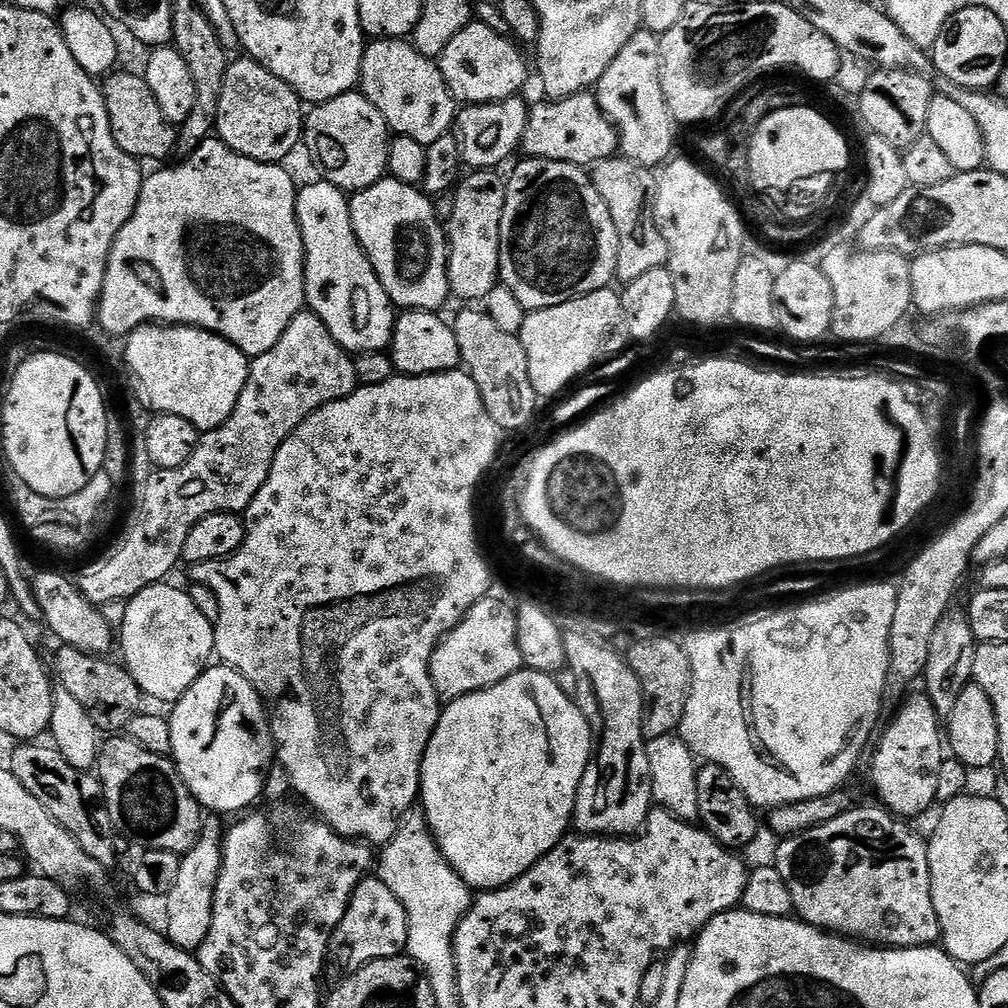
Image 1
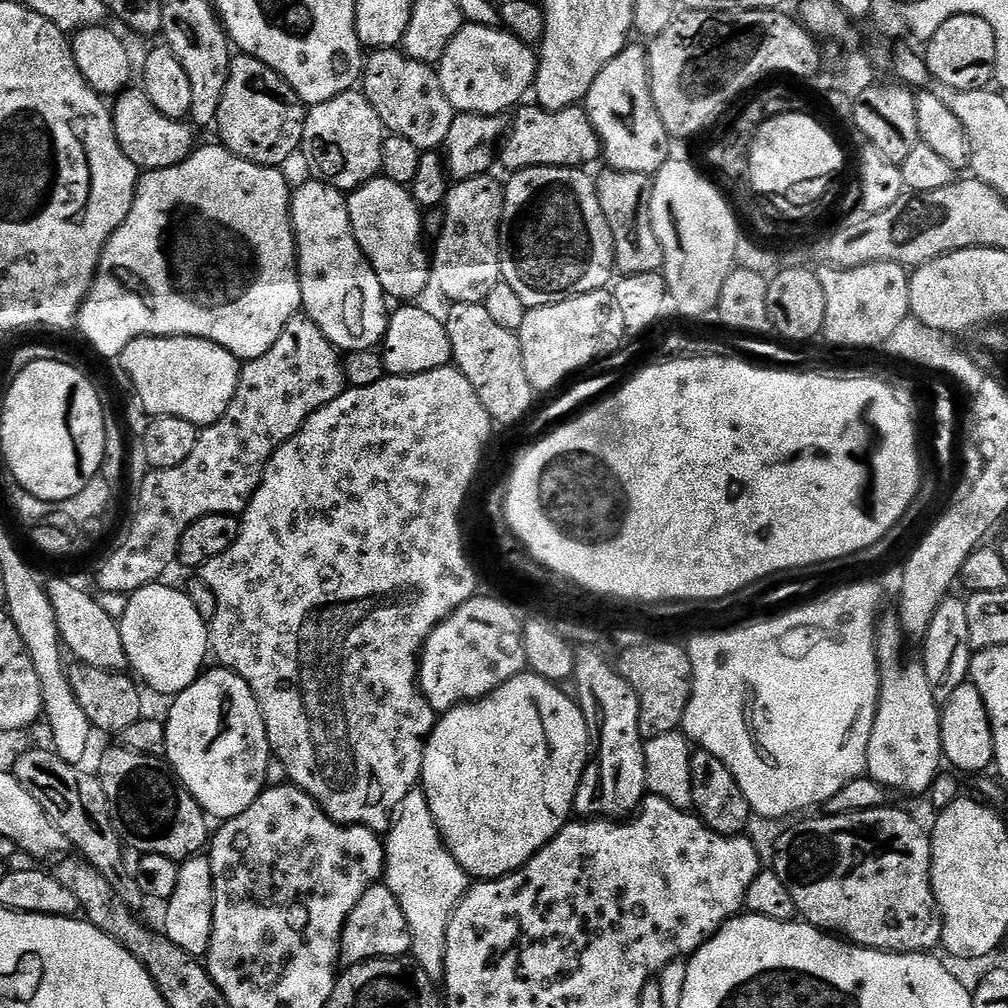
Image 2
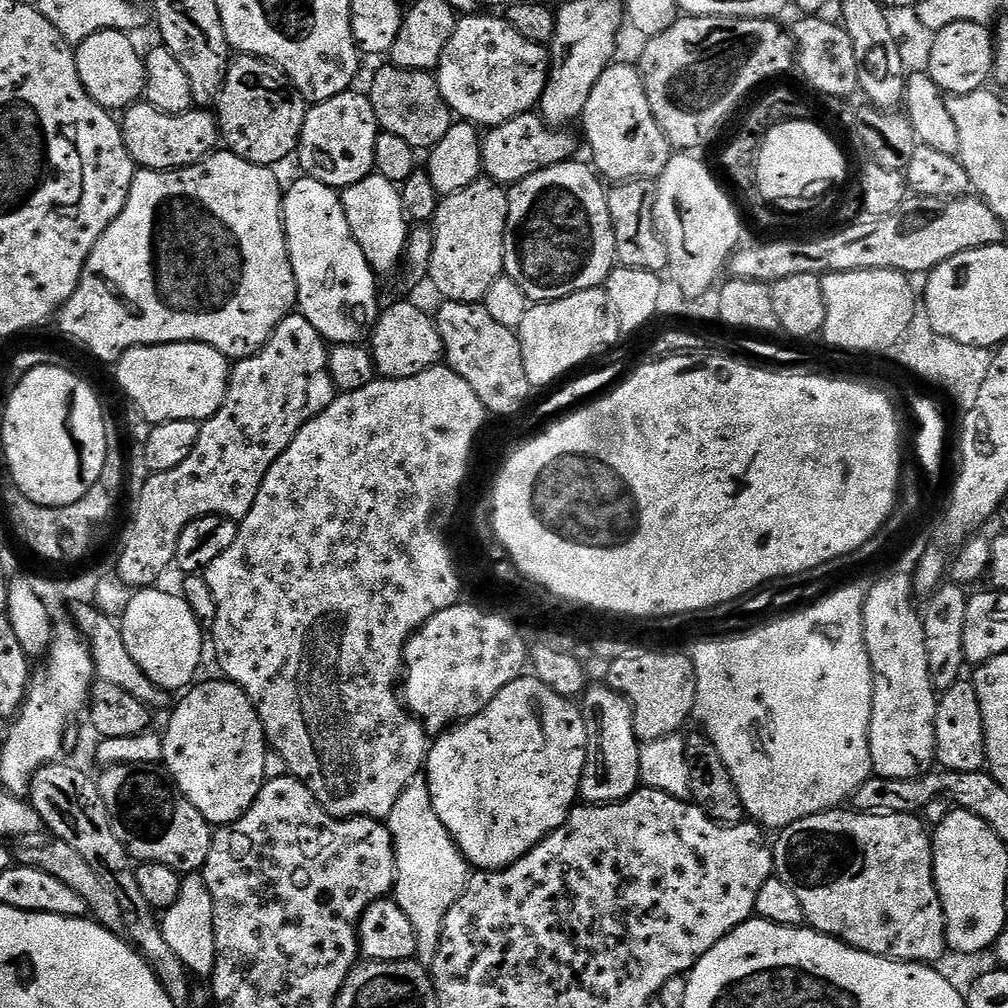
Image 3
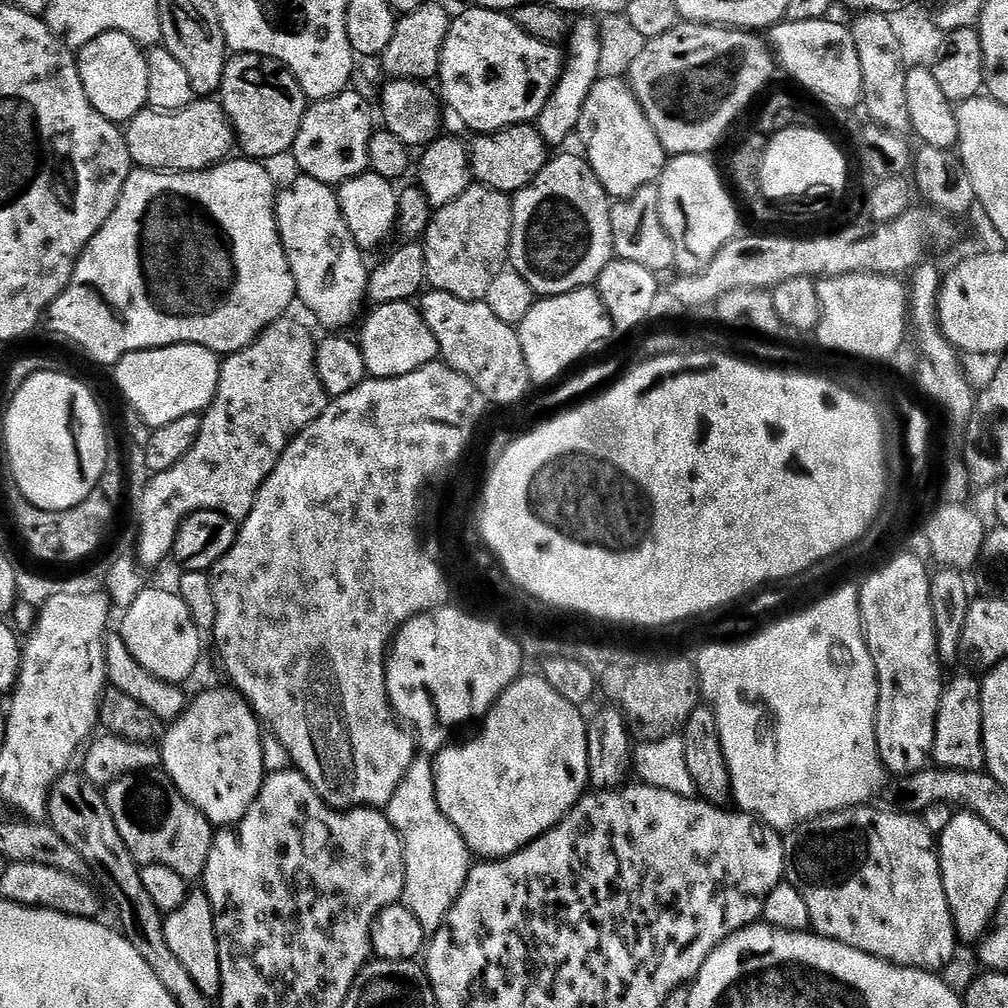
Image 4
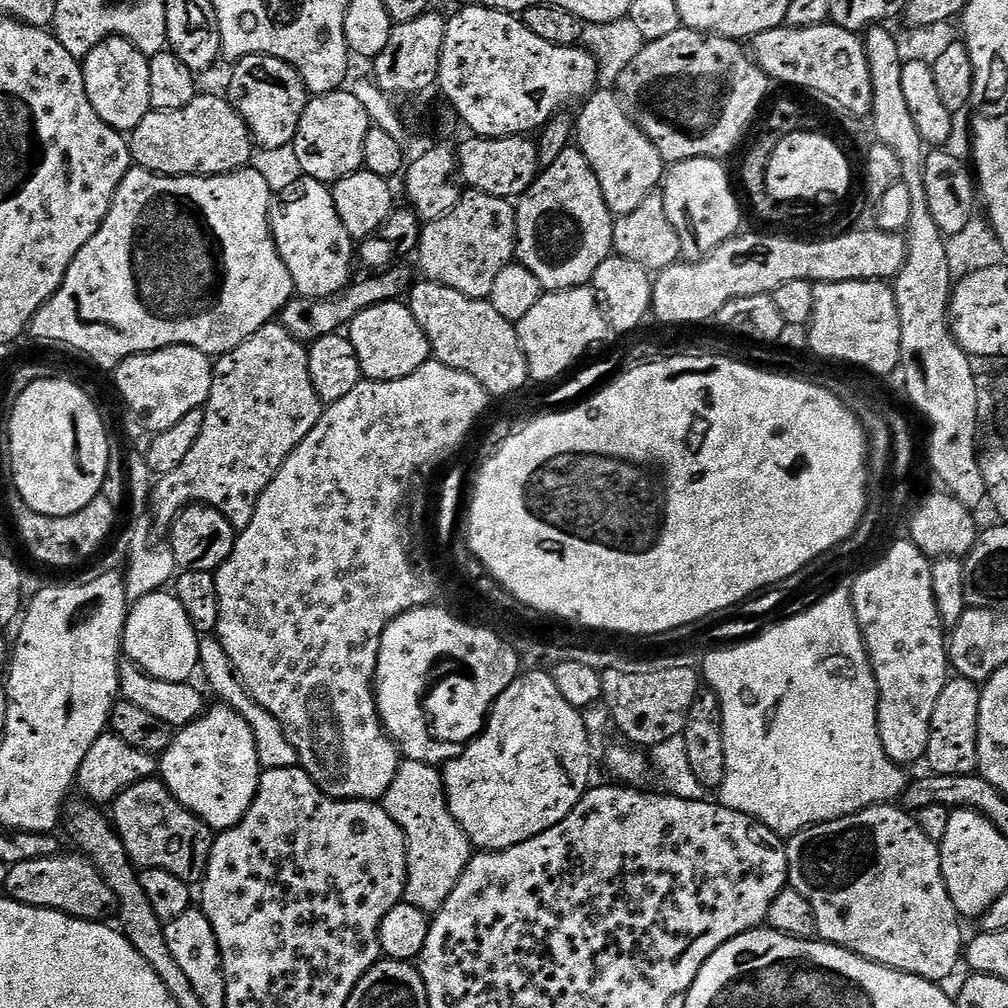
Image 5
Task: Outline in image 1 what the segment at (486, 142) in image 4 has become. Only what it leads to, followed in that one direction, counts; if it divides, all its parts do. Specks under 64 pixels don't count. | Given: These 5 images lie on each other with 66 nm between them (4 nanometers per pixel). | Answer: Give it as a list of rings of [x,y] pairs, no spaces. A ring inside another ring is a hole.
[[[591,91],[579,92],[565,100],[548,100],[543,103],[533,103],[528,113],[528,129],[522,145],[525,157],[595,166],[617,155],[620,135],[616,133],[616,125],[604,117],[604,111]]]

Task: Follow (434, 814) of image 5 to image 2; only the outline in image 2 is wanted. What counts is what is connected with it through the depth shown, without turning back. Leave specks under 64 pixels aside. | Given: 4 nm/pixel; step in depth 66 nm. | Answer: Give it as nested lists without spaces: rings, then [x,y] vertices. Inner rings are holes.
[[[423,787],[413,788],[406,798],[402,798],[386,833],[383,883],[388,885],[390,894],[398,898],[402,914],[406,914],[412,939],[411,959],[422,966],[434,982],[443,981],[446,930],[461,898],[468,893],[470,877],[458,862],[454,862],[450,850],[444,845],[434,814],[430,814],[430,802],[426,802]]]

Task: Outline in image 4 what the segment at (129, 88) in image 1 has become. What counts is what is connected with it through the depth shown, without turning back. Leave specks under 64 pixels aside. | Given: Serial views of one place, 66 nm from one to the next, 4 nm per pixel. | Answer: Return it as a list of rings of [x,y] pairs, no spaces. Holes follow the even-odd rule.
[[[197,98],[192,101],[190,106],[186,106],[177,112],[157,112],[155,108],[146,107],[143,111],[137,113],[132,120],[127,122],[123,129],[124,141],[130,150],[130,158],[136,168],[149,168],[152,172],[201,172],[207,168],[212,168],[215,164],[221,164],[222,161],[229,159],[233,155],[234,145],[236,144],[236,133],[232,131],[232,124],[224,112],[224,105],[212,98]]]

